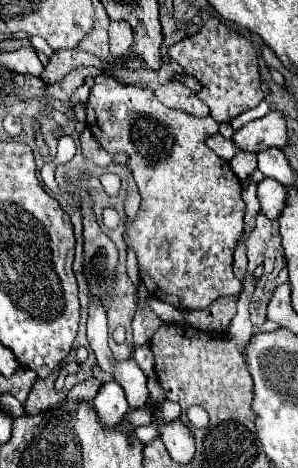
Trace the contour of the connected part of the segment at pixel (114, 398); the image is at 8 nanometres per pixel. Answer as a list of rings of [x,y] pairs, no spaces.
[[[115,380],[105,382],[101,386],[99,394],[93,398],[93,406],[95,406],[101,422],[109,428],[117,426],[129,410],[127,400],[125,400],[125,392]]]

